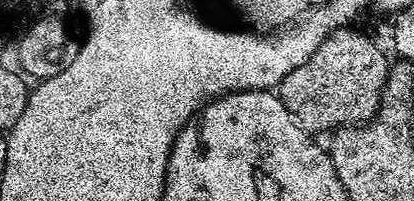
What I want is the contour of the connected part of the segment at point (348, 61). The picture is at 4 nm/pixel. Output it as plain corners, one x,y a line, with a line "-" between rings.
348,25
329,32
303,65
283,77
279,88
281,100
304,131
332,133
338,127
368,121
377,113
391,62
375,40
352,29

